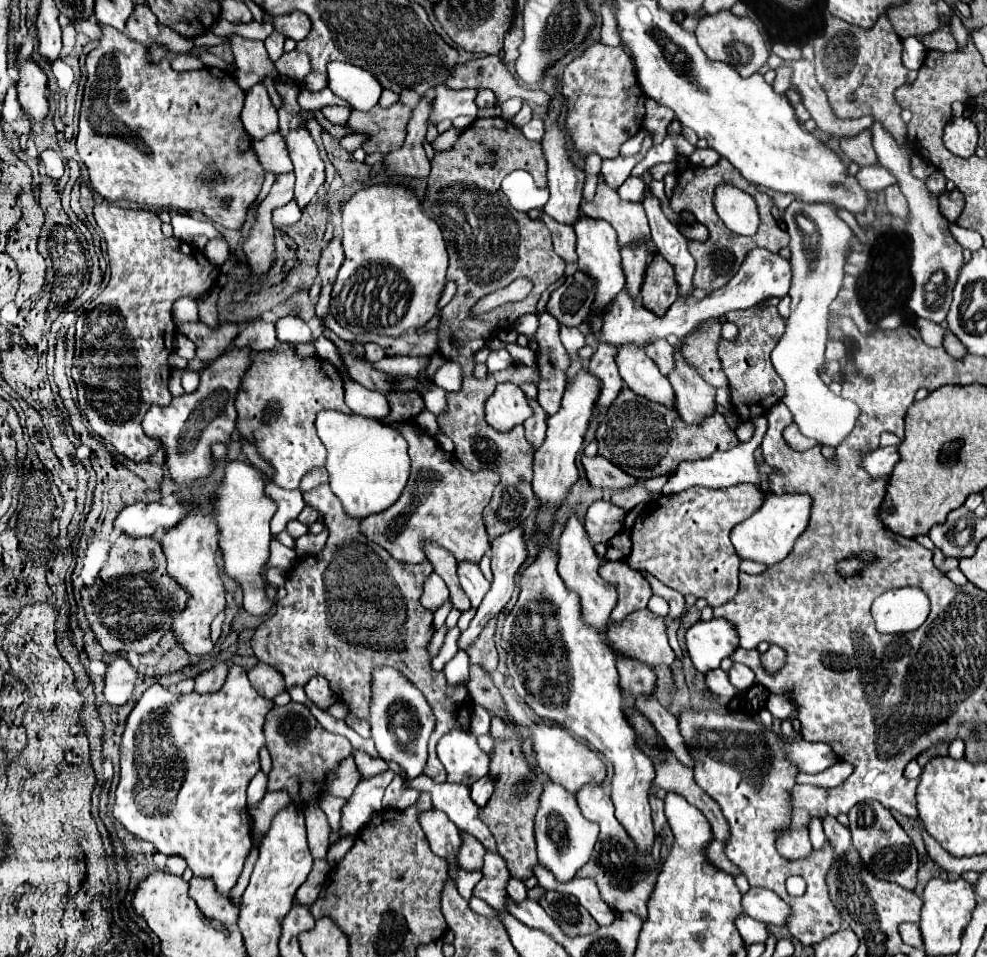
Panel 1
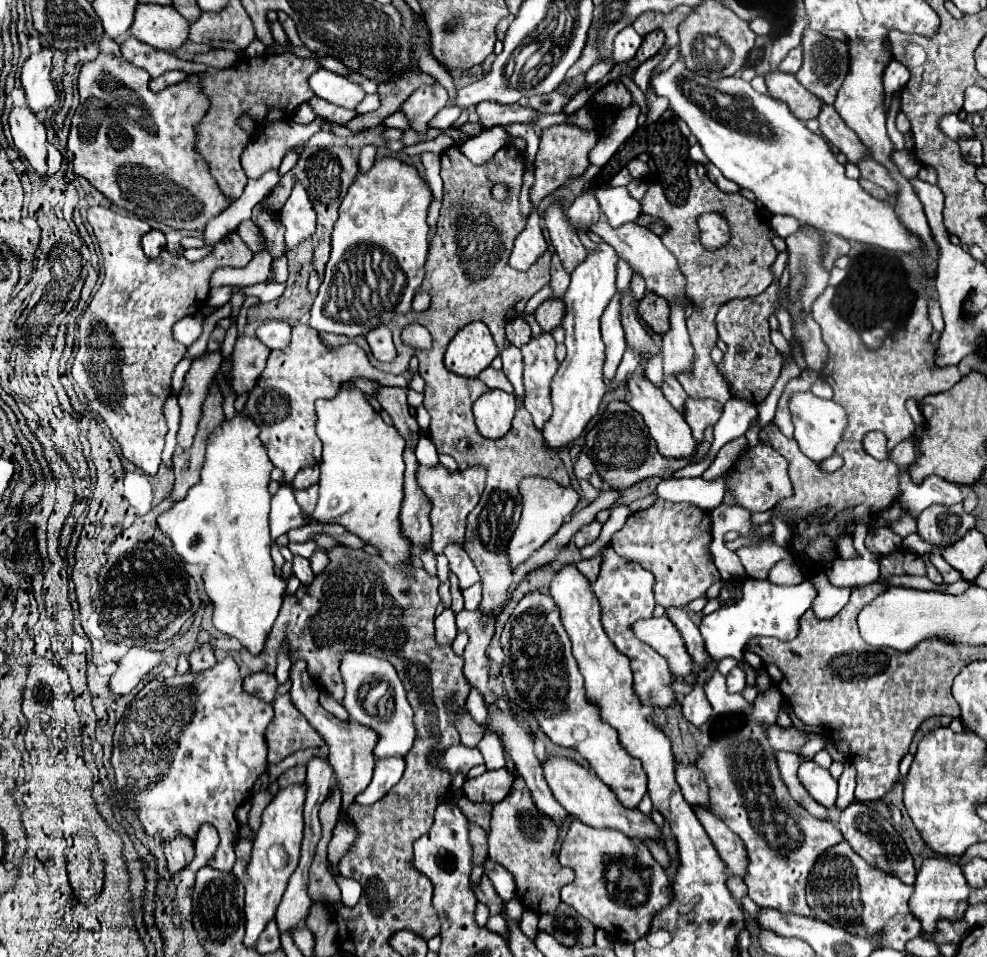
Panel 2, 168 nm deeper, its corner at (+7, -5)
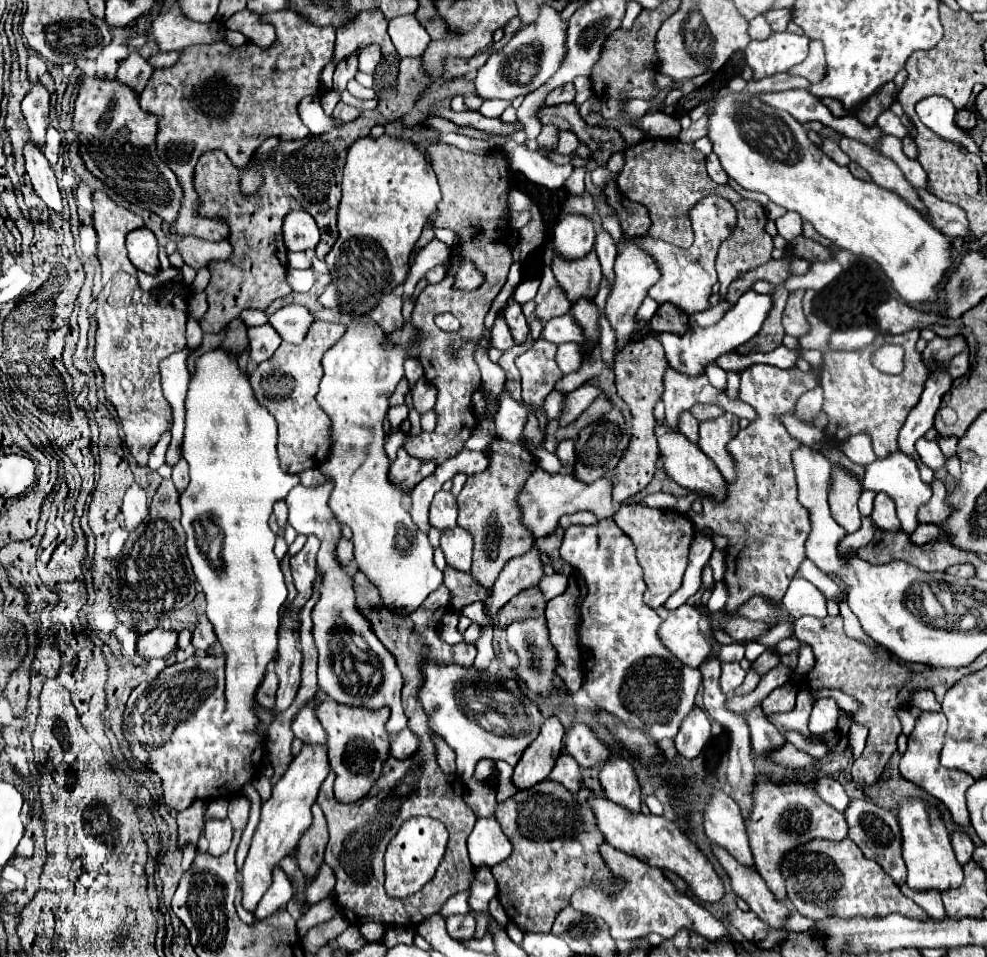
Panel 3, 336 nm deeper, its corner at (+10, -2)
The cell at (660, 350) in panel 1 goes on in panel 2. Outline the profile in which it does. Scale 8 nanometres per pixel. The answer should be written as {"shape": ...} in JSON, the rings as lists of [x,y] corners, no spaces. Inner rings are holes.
{"shape":[[[666,376],[664,378],[664,386],[662,386],[662,392],[666,396],[666,400],[684,416],[684,402],[686,402],[686,392],[684,388],[678,384],[678,380],[674,380],[672,376]]]}

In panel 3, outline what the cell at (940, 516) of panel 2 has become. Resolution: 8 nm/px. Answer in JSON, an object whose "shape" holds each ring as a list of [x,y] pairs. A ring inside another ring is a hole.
{"shape":[[[935,479],[935,489],[933,489],[933,499],[919,509],[919,523],[937,523],[943,525],[945,519],[951,515],[951,507],[947,503],[947,489],[943,481]]]}

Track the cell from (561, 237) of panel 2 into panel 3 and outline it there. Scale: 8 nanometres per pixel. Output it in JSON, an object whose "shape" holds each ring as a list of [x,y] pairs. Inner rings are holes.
{"shape":[[[595,251],[587,253],[581,259],[565,259],[561,255],[555,255],[551,267],[559,287],[567,293],[569,301],[575,301],[575,297],[587,293],[597,293],[597,285],[601,281],[601,265]]]}

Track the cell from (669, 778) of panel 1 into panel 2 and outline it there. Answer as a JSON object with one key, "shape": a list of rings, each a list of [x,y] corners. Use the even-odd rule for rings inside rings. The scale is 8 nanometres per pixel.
{"shape":[[[696,808],[696,816],[704,824],[704,830],[706,830],[708,838],[712,840],[714,848],[718,850],[720,858],[724,860],[728,872],[732,876],[744,878],[746,868],[748,868],[748,856],[746,856],[746,848],[744,848],[742,840],[712,812]]]}

